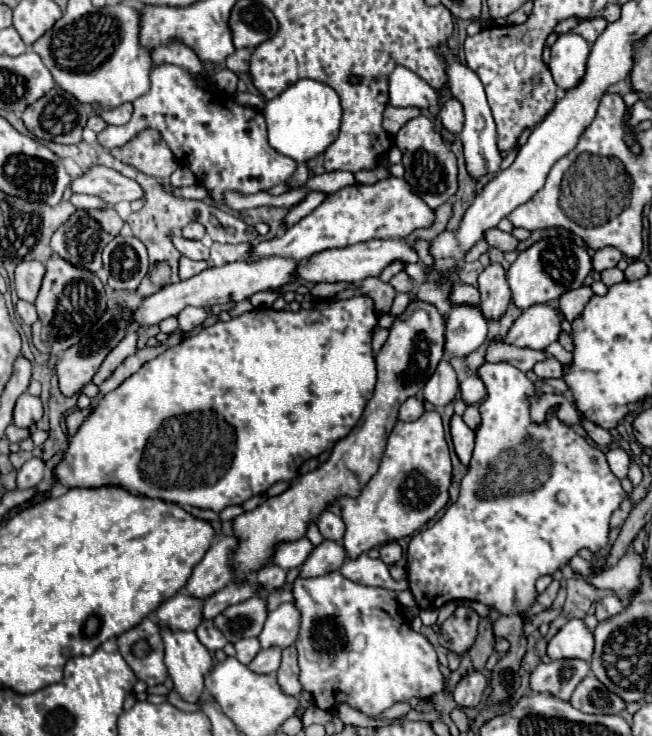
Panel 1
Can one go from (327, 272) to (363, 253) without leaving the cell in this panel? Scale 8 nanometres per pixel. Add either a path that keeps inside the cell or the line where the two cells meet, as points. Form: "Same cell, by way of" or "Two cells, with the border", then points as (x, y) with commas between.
Same cell, by way of (343, 259)

